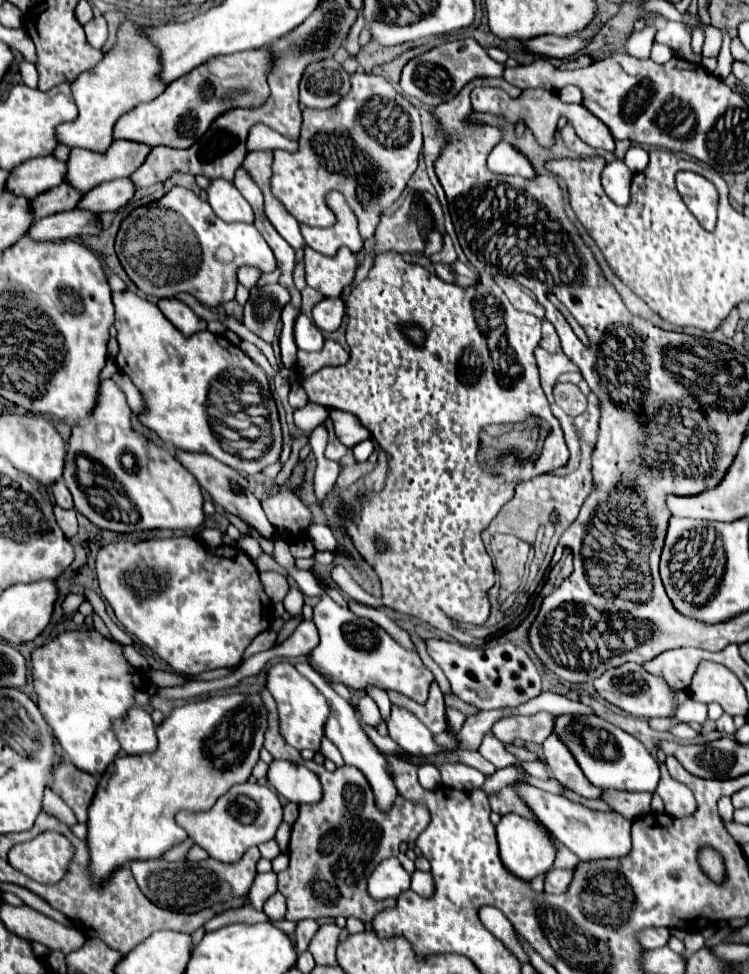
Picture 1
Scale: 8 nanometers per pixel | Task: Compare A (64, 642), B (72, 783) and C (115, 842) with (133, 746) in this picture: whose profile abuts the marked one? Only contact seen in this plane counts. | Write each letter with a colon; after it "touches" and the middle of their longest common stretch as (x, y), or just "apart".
A: touches (112, 726)
B: apart
C: touches (151, 751)

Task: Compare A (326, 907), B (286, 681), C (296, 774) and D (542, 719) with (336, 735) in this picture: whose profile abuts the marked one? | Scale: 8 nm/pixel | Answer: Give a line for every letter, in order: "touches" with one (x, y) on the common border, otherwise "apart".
A: touches (368, 784)
B: touches (319, 692)
C: apart
D: apart

